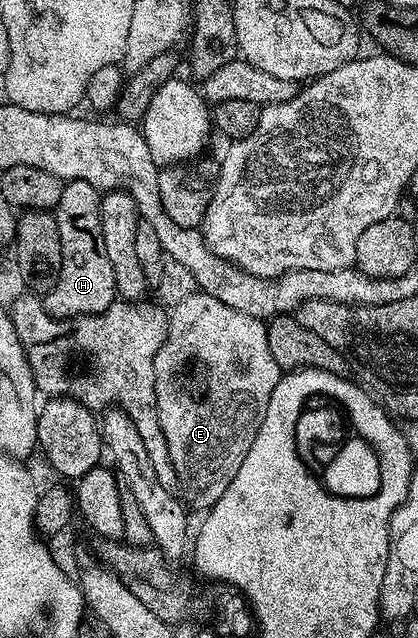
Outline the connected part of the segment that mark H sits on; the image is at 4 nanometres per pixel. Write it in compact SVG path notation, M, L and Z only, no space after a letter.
M69 180L65 182L63 196L59 196L55 213L63 264L59 268L59 280L43 298L46 312L56 318L91 316L111 308L111 304L118 301L115 271L111 268L107 247L103 245L101 195L102 191L83 180Z

